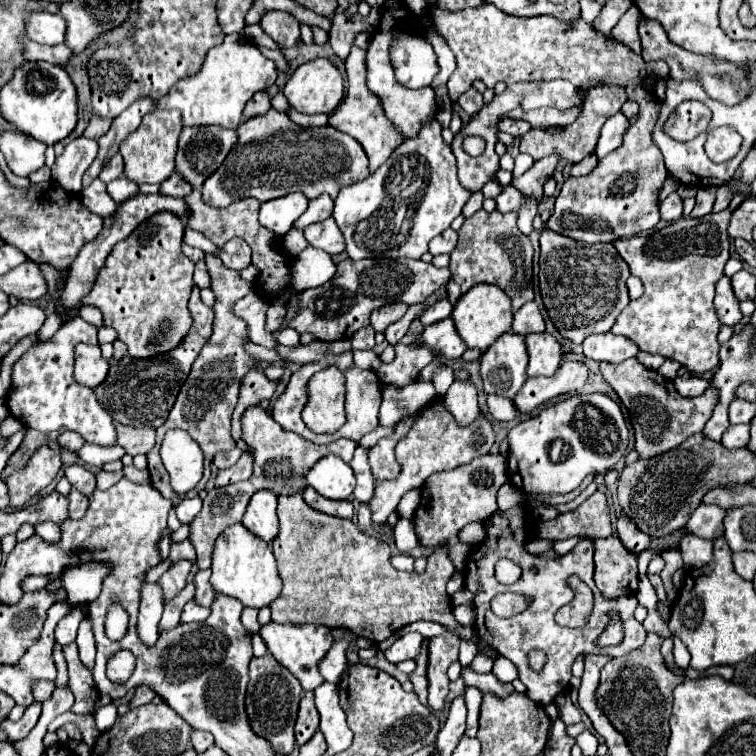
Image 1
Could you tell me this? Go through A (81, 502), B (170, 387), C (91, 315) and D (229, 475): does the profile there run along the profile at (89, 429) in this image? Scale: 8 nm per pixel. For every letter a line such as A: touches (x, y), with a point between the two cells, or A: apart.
A: apart
B: touches (102, 405)
C: touches (89, 322)
D: apart

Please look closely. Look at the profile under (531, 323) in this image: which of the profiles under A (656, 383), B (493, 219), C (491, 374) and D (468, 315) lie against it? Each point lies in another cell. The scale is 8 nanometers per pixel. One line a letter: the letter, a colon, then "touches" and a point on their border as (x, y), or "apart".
A: apart
B: touches (522, 305)
C: touches (517, 334)
D: touches (511, 322)

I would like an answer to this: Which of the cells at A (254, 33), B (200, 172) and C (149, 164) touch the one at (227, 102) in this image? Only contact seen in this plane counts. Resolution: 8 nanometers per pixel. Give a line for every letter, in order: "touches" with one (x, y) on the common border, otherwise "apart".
A: touches (249, 40)
B: touches (210, 124)
C: touches (172, 110)

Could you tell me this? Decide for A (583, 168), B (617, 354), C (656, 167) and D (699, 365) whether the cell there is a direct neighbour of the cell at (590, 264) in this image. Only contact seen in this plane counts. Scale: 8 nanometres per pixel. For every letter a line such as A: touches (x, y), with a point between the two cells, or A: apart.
A: apart
B: touches (594, 333)
C: touches (575, 239)
D: touches (621, 258)

